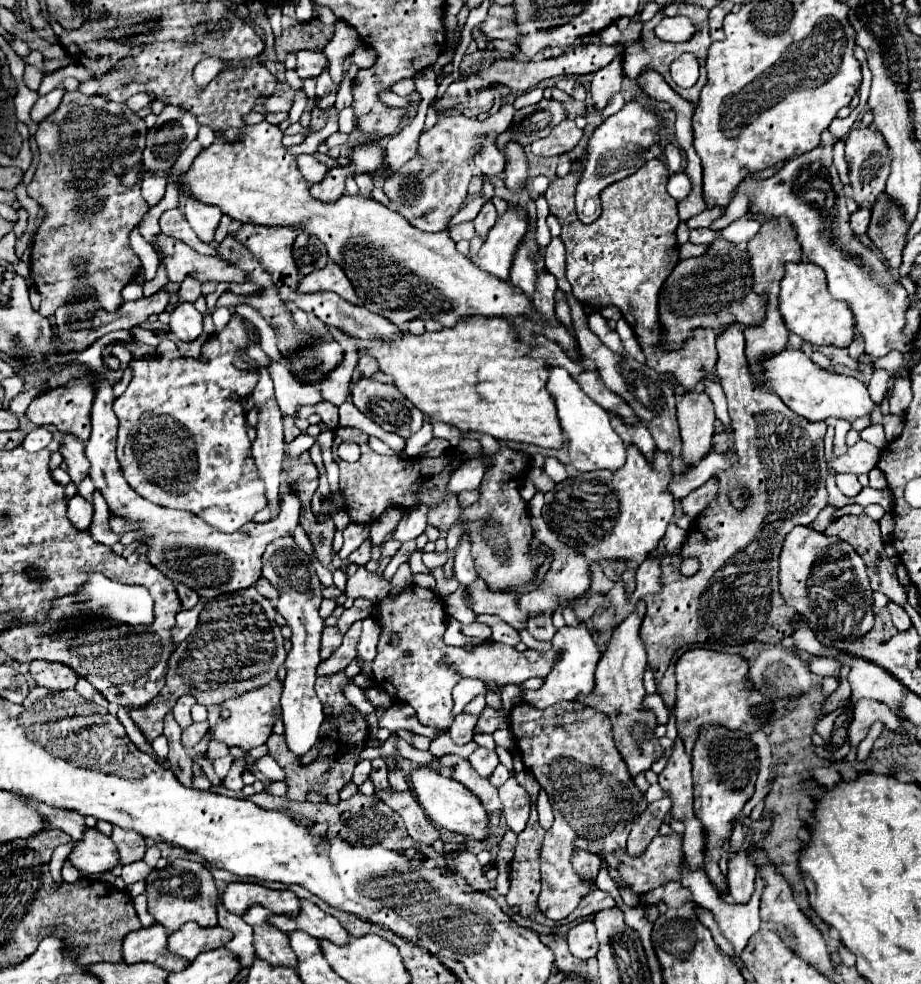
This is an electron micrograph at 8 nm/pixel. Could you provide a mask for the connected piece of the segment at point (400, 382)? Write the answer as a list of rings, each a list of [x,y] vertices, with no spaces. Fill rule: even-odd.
[[[467,317],[453,329],[445,327],[443,331],[427,331],[423,335],[405,333],[391,343],[375,341],[375,347],[367,349],[367,353],[379,361],[381,371],[395,379],[397,389],[417,409],[461,431],[479,431],[501,441],[519,441],[547,449],[565,447],[567,437],[557,417],[555,399],[547,391],[547,379],[553,367],[567,369],[597,405],[621,417],[627,425],[639,421],[627,401],[603,385],[595,361],[567,359],[567,353],[557,341],[543,335],[537,335],[535,343],[527,345],[519,341],[511,323],[505,319]]]

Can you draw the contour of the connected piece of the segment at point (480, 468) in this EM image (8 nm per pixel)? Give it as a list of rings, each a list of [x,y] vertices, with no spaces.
[[[470,459],[455,470],[448,483],[448,492],[459,494],[463,490],[477,489],[484,477],[486,466],[482,460]]]

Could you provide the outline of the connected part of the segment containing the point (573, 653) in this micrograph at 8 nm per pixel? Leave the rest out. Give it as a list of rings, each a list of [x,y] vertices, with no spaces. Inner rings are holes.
[[[583,625],[561,627],[553,637],[553,649],[557,649],[561,657],[553,667],[553,671],[549,673],[549,677],[545,677],[545,685],[537,691],[521,691],[523,701],[527,701],[537,709],[545,709],[563,699],[575,701],[579,695],[589,695],[595,689],[595,667],[601,659],[601,653],[593,641],[593,635]]]

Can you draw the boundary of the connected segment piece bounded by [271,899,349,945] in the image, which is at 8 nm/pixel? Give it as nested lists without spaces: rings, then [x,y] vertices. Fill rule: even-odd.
[[[301,899],[301,913],[299,917],[281,917],[273,915],[271,923],[281,929],[283,933],[293,933],[293,931],[305,931],[315,939],[327,939],[333,941],[335,945],[347,945],[349,943],[349,933],[341,927],[341,923],[321,911],[315,903],[309,899]]]

